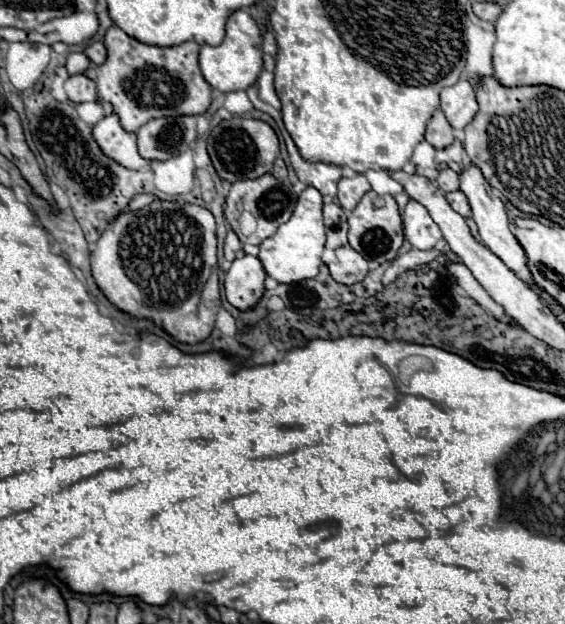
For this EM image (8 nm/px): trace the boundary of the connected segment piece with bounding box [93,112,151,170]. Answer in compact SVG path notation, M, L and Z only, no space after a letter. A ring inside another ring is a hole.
M115 112L95 124L93 136L97 138L101 150L105 150L105 154L109 154L115 162L121 162L125 168L141 170L151 166L151 160L145 160L137 150L135 132L127 132Z

